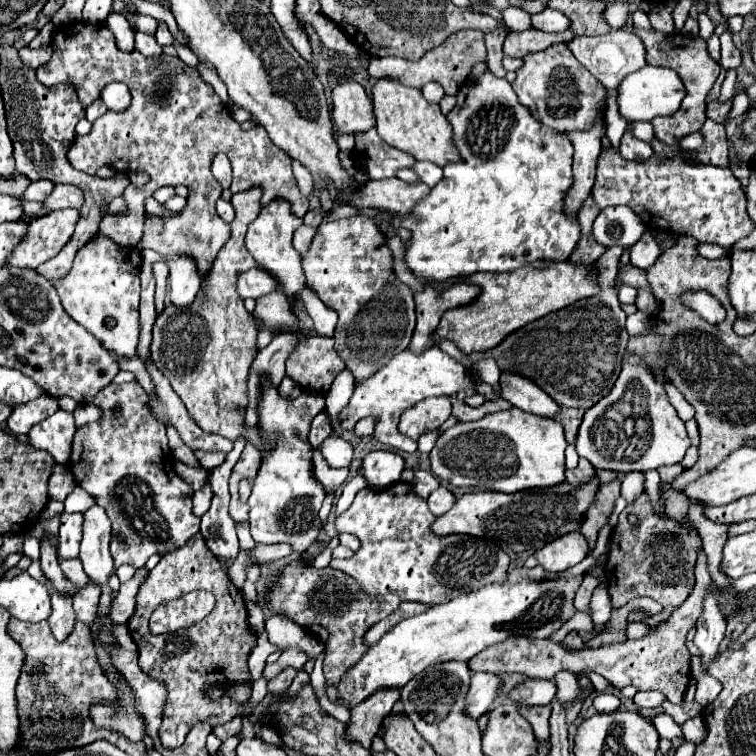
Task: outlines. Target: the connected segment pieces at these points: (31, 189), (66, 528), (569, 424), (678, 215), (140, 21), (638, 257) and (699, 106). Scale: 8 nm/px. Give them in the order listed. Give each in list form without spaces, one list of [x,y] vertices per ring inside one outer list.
[[[32,181],[28,185],[28,189],[24,191],[24,199],[26,201],[44,201],[44,197],[48,197],[48,193],[52,193],[56,185],[52,181]]]
[[[66,513],[60,519],[60,533],[58,533],[58,557],[60,559],[78,557],[82,523],[84,523],[82,513]]]
[[[562,409],[562,411],[554,417],[556,421],[560,421],[560,423],[564,425],[564,433],[566,433],[566,441],[568,441],[568,443],[574,443],[578,425],[582,423],[582,415],[584,415],[584,411],[580,411],[580,409]]]
[[[602,149],[596,165],[592,199],[600,209],[628,205],[646,227],[652,227],[652,231],[664,229],[676,235],[692,235],[702,243],[718,243],[726,251],[752,231],[746,195],[732,169],[694,163],[682,155],[670,159],[652,155],[648,161],[624,161],[618,149]]]
[[[126,13],[126,19],[130,25],[134,25],[138,31],[144,31],[144,33],[156,33],[156,27],[158,27],[158,21],[154,17],[148,17],[148,15],[140,15],[140,13],[134,13],[132,17],[128,17]]]
[[[646,229],[644,237],[640,237],[640,241],[636,241],[636,245],[630,247],[630,263],[640,269],[650,267],[658,259],[658,255],[660,255],[660,249],[658,249],[650,229]]]
[[[632,27],[632,29],[636,31],[636,35],[640,35],[640,39],[646,45],[646,61],[650,65],[666,65],[666,67],[674,69],[680,75],[680,79],[686,87],[686,97],[684,97],[680,109],[670,117],[656,117],[652,121],[656,137],[662,143],[678,145],[682,137],[702,129],[702,125],[706,121],[706,95],[710,93],[712,85],[716,83],[716,79],[720,75],[720,65],[710,57],[706,41],[702,37],[692,39],[692,37],[686,37],[686,35],[680,35],[680,33],[662,35],[658,31],[644,31],[644,29],[638,29],[638,27]]]

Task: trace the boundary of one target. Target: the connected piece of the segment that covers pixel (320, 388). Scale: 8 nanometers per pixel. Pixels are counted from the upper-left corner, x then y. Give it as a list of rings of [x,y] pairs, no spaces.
[[[310,335],[286,361],[286,375],[302,389],[326,395],[334,377],[344,371],[344,361],[334,351],[332,337]]]

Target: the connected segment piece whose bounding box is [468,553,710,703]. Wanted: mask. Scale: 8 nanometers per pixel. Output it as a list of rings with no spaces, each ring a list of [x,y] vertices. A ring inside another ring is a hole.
[[[702,553],[696,563],[696,585],[690,597],[672,613],[672,617],[658,625],[658,631],[638,639],[638,641],[626,641],[620,645],[604,645],[600,649],[582,649],[582,651],[566,651],[560,645],[548,641],[548,639],[528,639],[528,637],[516,637],[508,639],[504,643],[492,645],[472,657],[468,661],[472,671],[488,671],[488,673],[522,673],[526,677],[540,677],[540,679],[554,679],[558,671],[570,671],[570,673],[588,673],[594,671],[602,677],[606,677],[614,687],[622,689],[626,685],[636,687],[638,691],[656,689],[666,695],[672,703],[682,703],[682,695],[686,691],[688,679],[690,679],[690,663],[692,657],[686,649],[686,633],[696,625],[700,619],[700,609],[704,605],[704,589],[708,587],[710,575],[706,569],[706,555]]]

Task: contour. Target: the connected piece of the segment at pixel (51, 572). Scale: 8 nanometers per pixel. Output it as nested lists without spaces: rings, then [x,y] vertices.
[[[44,537],[40,541],[40,563],[42,563],[42,571],[46,573],[46,577],[60,589],[64,591],[64,595],[74,595],[80,587],[72,585],[66,575],[62,573],[60,565],[58,565],[58,559],[56,559],[56,547],[50,543],[48,537]]]

